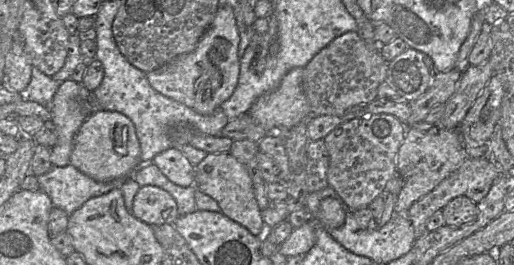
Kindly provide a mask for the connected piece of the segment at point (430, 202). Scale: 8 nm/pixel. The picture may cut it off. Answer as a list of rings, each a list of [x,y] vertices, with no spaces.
[[[485,157],[467,158],[458,169],[409,208],[408,218],[414,228],[416,239],[428,231],[427,223],[431,216],[437,210],[444,209],[454,198],[465,195],[475,203],[479,203],[488,194],[498,175],[497,168]]]

